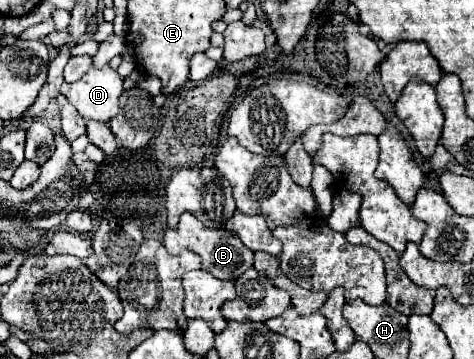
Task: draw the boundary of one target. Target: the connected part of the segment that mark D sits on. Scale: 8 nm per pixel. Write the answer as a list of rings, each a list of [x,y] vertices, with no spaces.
[[[109,65],[103,69],[91,67],[89,73],[67,91],[67,101],[83,119],[109,123],[119,111],[119,95],[123,93],[123,79]]]

